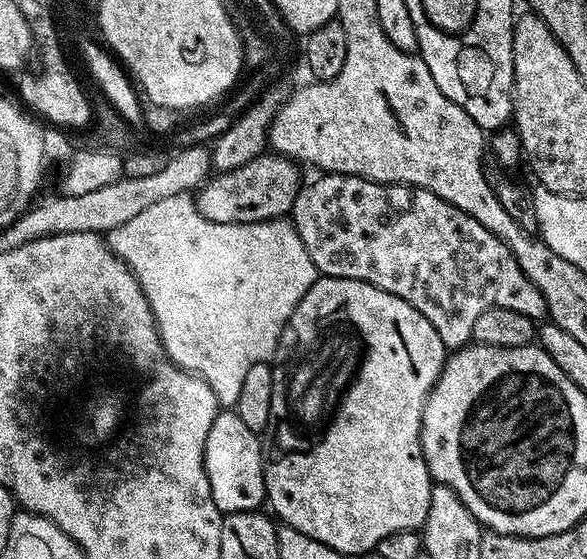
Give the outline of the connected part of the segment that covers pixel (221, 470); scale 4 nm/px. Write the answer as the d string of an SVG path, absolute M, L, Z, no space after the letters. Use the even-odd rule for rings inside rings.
M235 410L218 411L215 422L211 422L211 431L207 433L205 443L205 469L207 470L207 482L211 482L211 498L215 498L215 506L222 514L256 512L266 503L263 440L258 433L247 427L243 418L239 418Z

